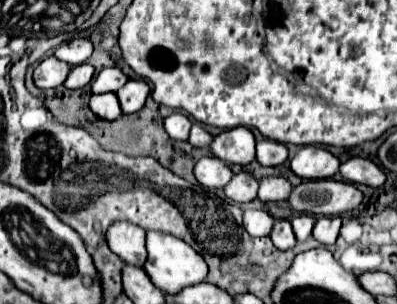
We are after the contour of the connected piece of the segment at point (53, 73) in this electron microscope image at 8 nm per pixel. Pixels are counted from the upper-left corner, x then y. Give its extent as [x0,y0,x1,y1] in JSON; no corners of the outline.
[34,57,70,89]

